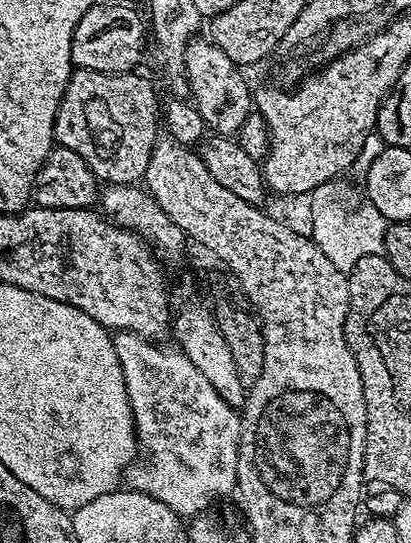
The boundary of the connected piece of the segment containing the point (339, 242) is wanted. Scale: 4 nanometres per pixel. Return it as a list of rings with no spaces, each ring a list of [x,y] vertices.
[[[330,181],[318,186],[309,193],[311,240],[317,248],[328,257],[328,262],[338,270],[349,273],[362,258],[383,255],[384,234],[387,220],[368,202],[358,212],[348,214],[349,202],[344,199],[344,188],[341,181]]]

